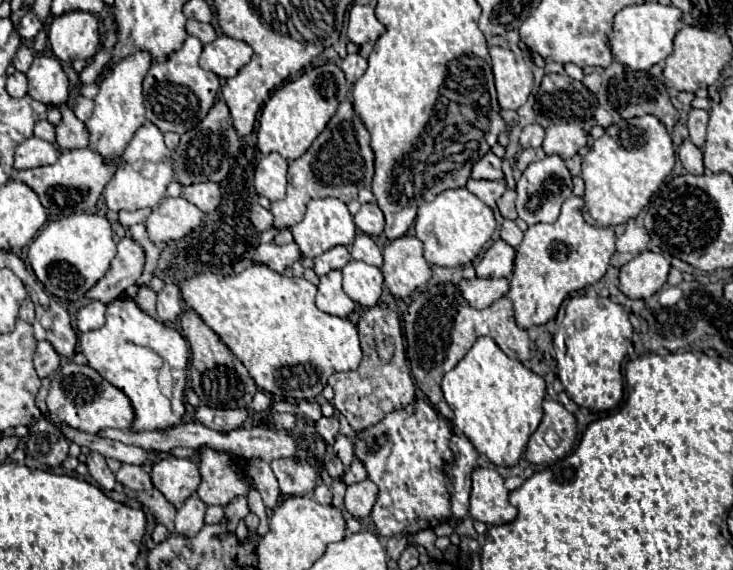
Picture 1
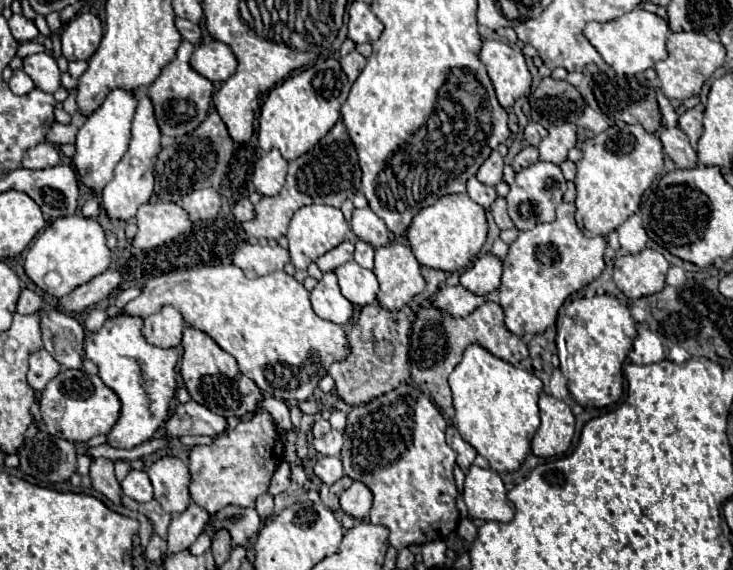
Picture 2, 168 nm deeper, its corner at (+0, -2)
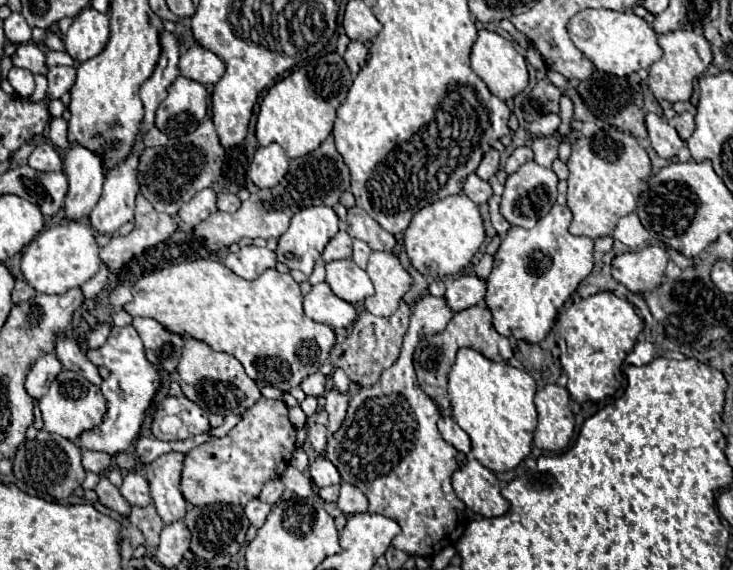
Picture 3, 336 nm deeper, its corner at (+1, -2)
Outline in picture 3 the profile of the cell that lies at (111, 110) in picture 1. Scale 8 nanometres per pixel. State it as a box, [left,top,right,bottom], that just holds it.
[63,144,105,220]

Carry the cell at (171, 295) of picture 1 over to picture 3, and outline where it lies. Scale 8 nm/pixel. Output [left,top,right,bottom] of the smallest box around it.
[133,318,183,374]

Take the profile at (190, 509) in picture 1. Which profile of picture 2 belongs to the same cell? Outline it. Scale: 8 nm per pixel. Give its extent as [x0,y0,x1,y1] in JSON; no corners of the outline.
[166,502,210,554]

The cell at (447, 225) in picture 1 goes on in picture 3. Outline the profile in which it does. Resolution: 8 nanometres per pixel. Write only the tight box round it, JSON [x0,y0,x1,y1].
[405,194,485,278]

